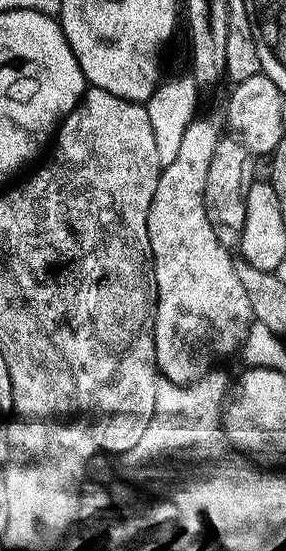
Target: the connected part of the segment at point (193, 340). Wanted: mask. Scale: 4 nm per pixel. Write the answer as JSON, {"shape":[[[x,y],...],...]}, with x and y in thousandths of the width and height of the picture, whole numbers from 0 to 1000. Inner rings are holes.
{"shape":[[[678,181],[657,201],[657,223],[643,230],[626,274],[612,278],[612,289],[566,305],[563,323],[542,339],[542,368],[528,368],[521,425],[549,508],[542,644],[566,686],[615,699],[678,699],[748,675],[783,648],[846,632],[871,595],[892,586],[878,543],[864,543],[864,526],[836,506],[829,474],[787,454],[720,367],[738,343],[738,303],[752,303],[766,260],[787,250],[804,227],[797,198],[731,203],[724,194]]]}

